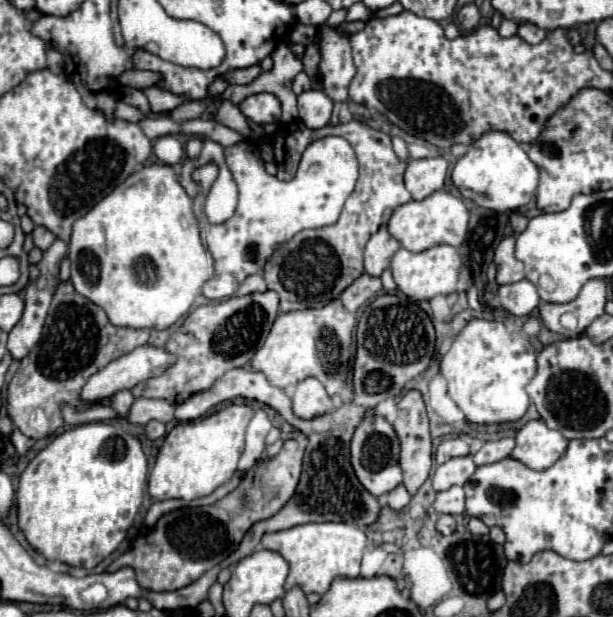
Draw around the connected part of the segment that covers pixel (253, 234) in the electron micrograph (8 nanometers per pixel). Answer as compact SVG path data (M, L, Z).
M326 136L312 142L302 154L296 176L288 182L278 180L264 170L262 158L250 142L224 148L224 156L238 184L238 208L224 224L210 224L210 230L202 234L202 242L212 252L216 264L214 278L202 288L202 294L210 300L232 296L242 280L250 274L262 272L274 250L288 242L296 232L334 224L358 180L356 154L340 136Z

